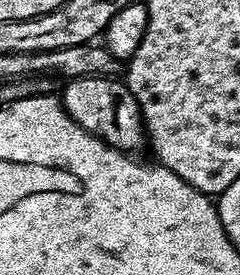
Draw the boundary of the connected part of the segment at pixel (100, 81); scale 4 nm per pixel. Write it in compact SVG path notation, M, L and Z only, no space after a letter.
M113 76L108 78L70 78L64 85L65 91L60 91L59 94L61 105L87 132L91 132L96 138L102 138L108 146L113 146L122 152L134 152L133 150L139 149L141 145L143 147L146 145L147 135L145 133L145 121L141 118L141 109L135 96L131 96L131 92L124 81Z

